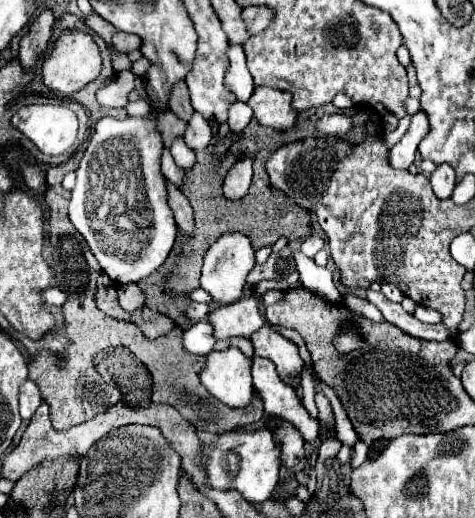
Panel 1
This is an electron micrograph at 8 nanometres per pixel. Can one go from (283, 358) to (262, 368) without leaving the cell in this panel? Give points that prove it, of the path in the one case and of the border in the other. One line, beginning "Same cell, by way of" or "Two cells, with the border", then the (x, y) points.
Two cells, with the border (255, 355), (271, 359), (277, 368), (279, 377), (287, 385), (299, 391)

